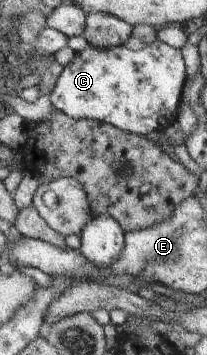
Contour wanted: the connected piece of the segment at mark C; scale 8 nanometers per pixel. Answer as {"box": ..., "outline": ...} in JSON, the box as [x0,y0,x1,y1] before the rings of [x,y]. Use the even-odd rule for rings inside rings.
{"box":[49,41,187,134],"outline":[[[156,41],[135,51],[126,46],[75,52],[49,99],[52,106],[75,119],[94,118],[134,134],[162,132],[179,120],[187,64],[183,50]]]}

